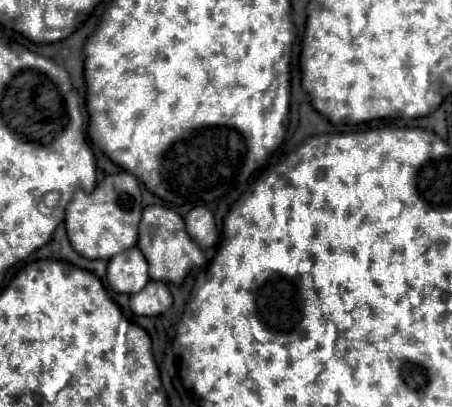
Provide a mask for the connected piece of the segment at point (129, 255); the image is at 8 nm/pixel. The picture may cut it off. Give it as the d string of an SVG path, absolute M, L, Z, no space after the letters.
M137 246L117 254L107 266L107 284L117 294L135 294L149 282L147 262Z

